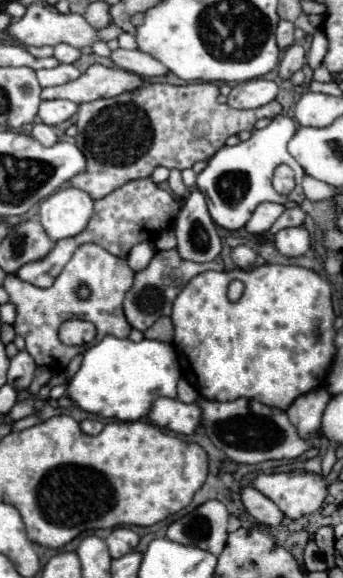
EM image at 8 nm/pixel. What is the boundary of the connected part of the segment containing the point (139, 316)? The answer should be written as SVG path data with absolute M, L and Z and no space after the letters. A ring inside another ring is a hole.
M176 250L156 252L156 256L148 264L148 268L136 274L132 288L128 290L128 294L124 298L124 312L126 312L128 324L140 332L148 330L160 316L170 314L174 298L188 284L188 280L192 280L194 276L198 276L200 272L206 272L206 270L224 270L222 258L216 258L214 262L206 262L206 264L196 264L196 262L182 262L182 258L178 258Z

